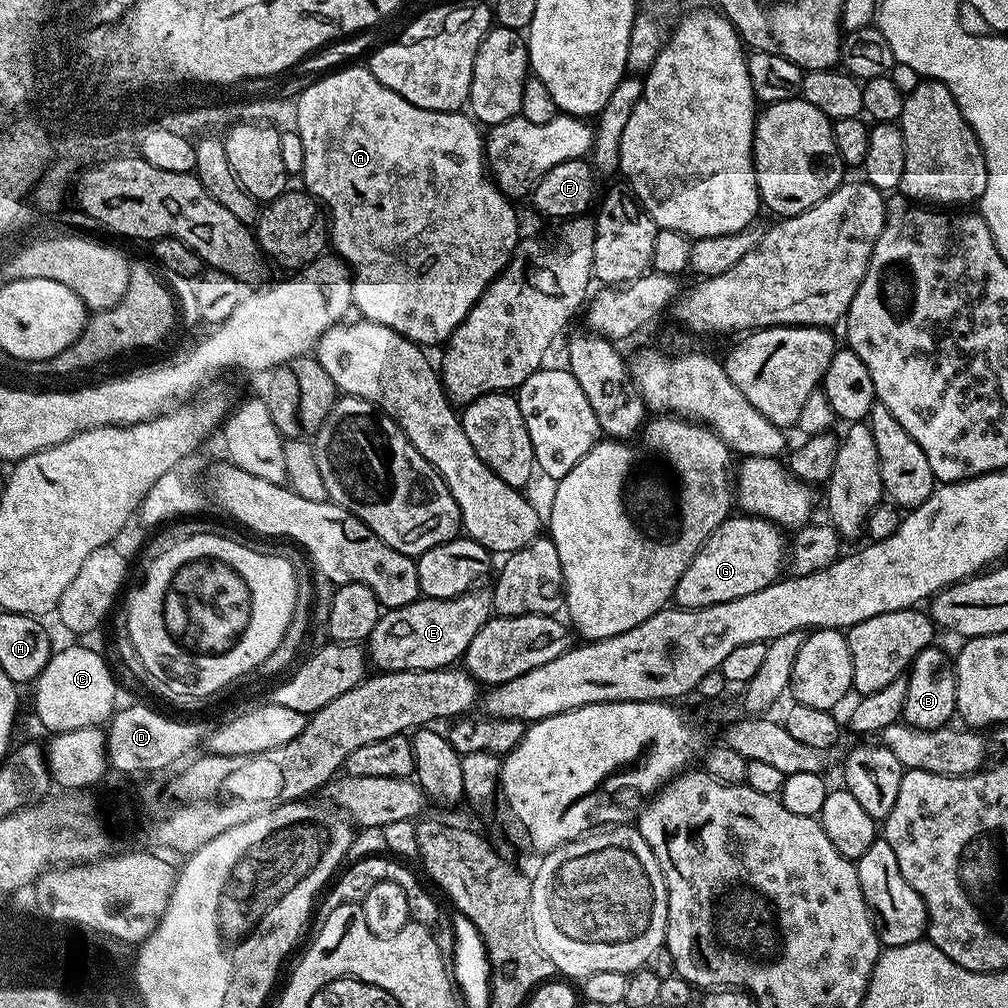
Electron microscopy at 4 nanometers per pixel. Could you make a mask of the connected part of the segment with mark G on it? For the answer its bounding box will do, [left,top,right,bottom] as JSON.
[674,514,786,608]

